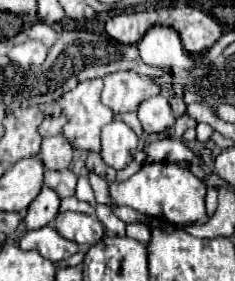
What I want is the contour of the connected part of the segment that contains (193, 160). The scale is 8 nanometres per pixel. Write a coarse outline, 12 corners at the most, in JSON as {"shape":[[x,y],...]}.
{"shape":[[176,138],[152,140],[144,162],[188,162],[198,178],[206,178],[198,154]]}

